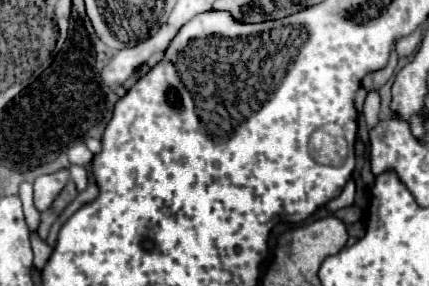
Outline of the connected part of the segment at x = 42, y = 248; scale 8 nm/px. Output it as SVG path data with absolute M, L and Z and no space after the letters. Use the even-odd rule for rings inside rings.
M31 234L31 246L33 246L33 256L35 256L33 264L37 270L41 270L51 256L51 248L37 234Z

